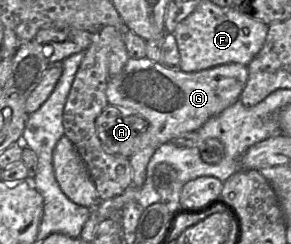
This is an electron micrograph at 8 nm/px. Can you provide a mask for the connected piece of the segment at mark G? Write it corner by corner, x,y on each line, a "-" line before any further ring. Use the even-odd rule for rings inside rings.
147,57
131,59
121,72
107,80
106,98
110,105
133,111
146,121
141,149
129,157
132,184
141,187
146,167
155,150
185,132
197,131
209,118
234,104
248,77
247,65
229,63
197,72
172,70

